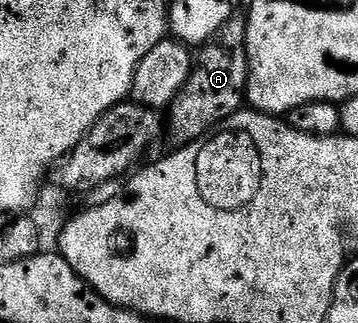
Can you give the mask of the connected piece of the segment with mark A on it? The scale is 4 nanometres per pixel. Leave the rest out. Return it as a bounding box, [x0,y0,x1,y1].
[167,18,249,146]

